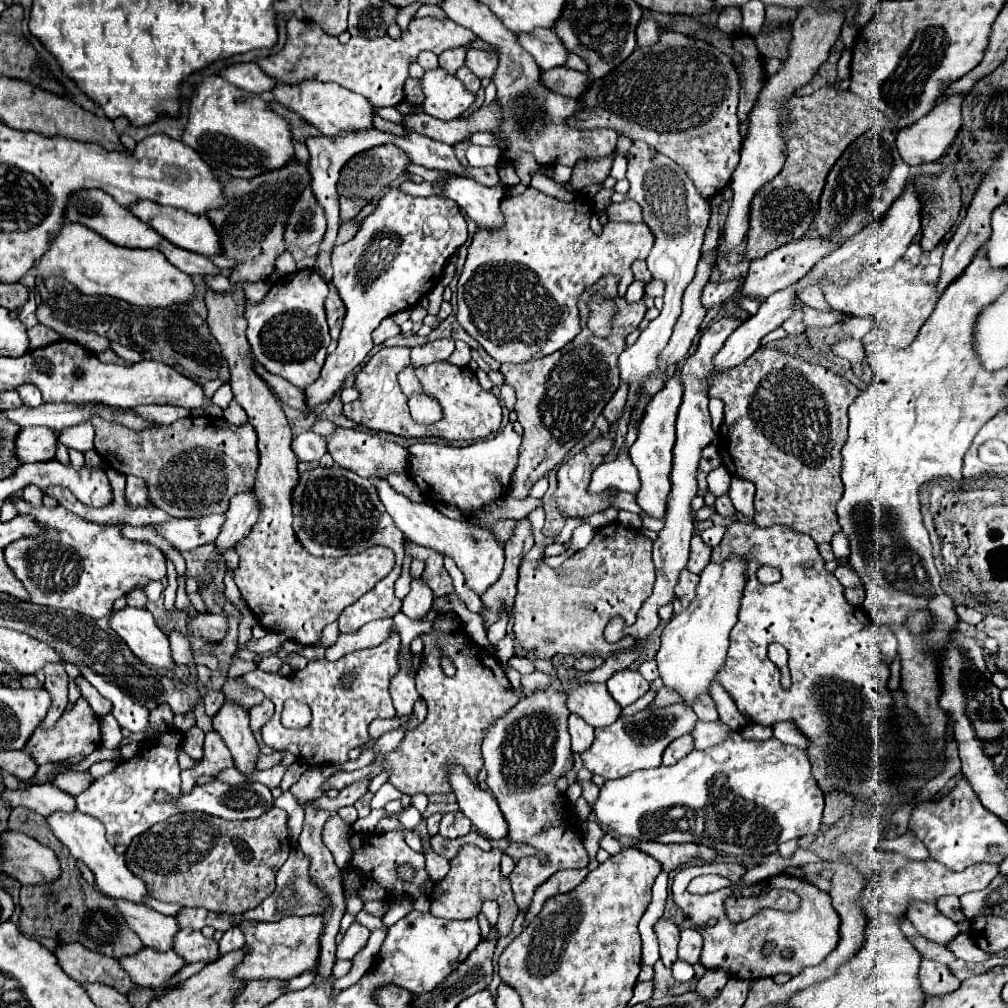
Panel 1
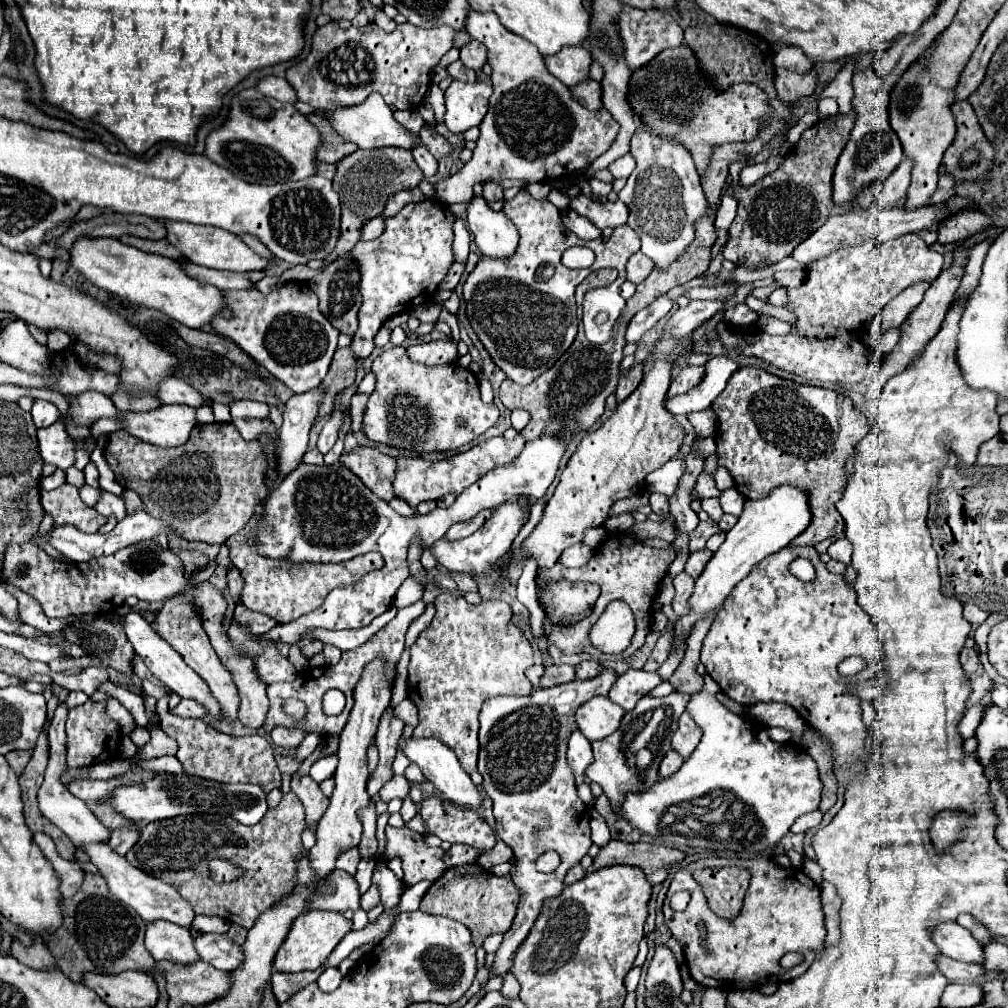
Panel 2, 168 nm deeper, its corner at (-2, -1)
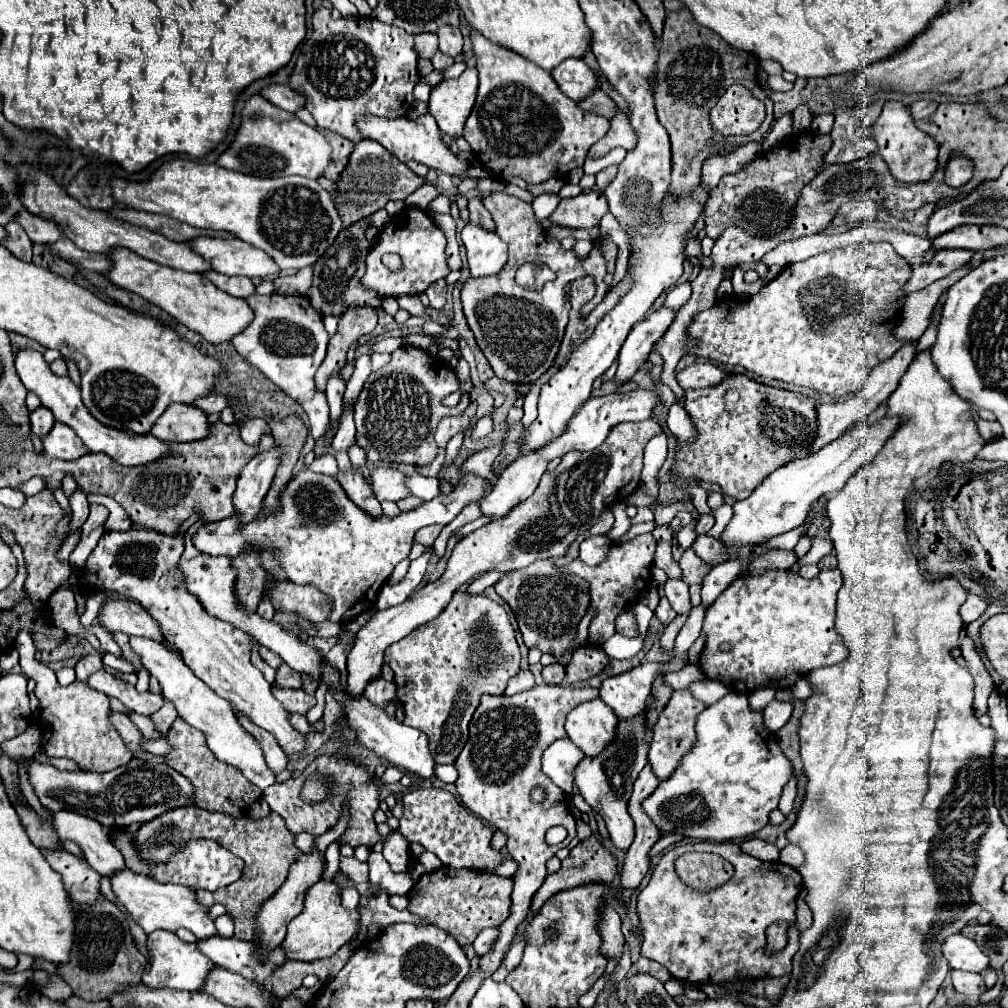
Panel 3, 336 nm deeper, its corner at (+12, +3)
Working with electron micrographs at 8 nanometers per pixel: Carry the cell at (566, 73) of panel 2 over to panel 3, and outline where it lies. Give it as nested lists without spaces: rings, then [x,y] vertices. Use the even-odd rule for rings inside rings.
[[[565,59],[565,63],[557,65],[551,75],[557,81],[559,89],[577,103],[599,89],[595,73],[585,65],[583,59]]]

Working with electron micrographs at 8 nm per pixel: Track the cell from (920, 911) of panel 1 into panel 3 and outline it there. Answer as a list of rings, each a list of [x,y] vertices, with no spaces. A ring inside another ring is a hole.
[[[961,933],[945,939],[941,947],[943,955],[949,959],[951,969],[981,973],[989,967],[989,957],[977,947],[977,943],[973,943],[973,939],[963,937]]]

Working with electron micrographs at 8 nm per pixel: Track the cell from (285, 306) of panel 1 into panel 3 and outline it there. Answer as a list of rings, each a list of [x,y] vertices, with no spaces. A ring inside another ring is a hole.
[[[251,295],[249,307],[255,313],[253,323],[233,337],[235,351],[257,367],[267,379],[281,387],[291,399],[295,399],[309,417],[311,435],[317,439],[329,427],[329,405],[324,392],[315,387],[315,371],[319,369],[327,353],[327,331],[321,315],[313,309],[307,297],[301,295]]]

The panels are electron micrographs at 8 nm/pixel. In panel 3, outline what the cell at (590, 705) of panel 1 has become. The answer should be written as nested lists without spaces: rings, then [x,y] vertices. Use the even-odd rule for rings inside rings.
[[[593,699],[577,705],[567,715],[567,735],[585,753],[585,757],[597,757],[615,741],[617,715],[601,699]]]

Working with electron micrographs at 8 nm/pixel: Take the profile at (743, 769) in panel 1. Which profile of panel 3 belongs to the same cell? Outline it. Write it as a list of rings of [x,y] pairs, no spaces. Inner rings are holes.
[[[727,693],[715,705],[707,707],[697,719],[697,743],[689,755],[681,761],[681,767],[665,781],[659,783],[653,795],[645,799],[645,813],[651,815],[653,823],[661,827],[661,833],[681,831],[687,837],[703,841],[741,841],[769,823],[769,813],[777,809],[781,789],[793,773],[791,761],[783,755],[775,735],[765,727],[763,713],[751,711],[747,695]]]

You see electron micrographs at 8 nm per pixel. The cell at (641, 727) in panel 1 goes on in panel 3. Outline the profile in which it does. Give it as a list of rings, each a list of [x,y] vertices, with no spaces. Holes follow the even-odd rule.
[[[637,715],[637,719],[619,721],[617,739],[609,745],[609,751],[603,751],[597,759],[583,759],[575,771],[575,785],[579,787],[581,797],[597,815],[605,819],[611,841],[621,851],[627,851],[635,839],[635,823],[627,813],[627,801],[639,771],[647,765],[647,751],[645,715]]]

